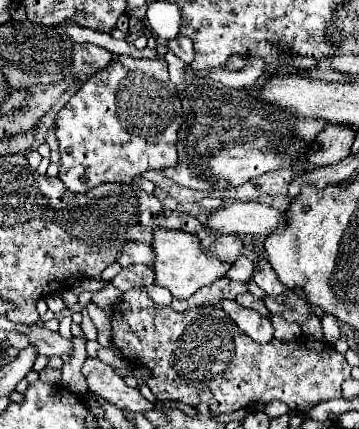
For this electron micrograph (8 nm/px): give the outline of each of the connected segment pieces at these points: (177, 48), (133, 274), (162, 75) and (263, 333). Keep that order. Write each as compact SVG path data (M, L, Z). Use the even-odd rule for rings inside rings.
M174 37L172 41L168 41L168 51L172 51L176 57L180 57L186 65L192 63L192 57L194 57L194 49L192 49L192 41L188 41L186 37Z
M128 265L128 267L122 267L122 271L112 279L112 285L118 287L122 293L132 289L134 285L142 285L142 287L148 287L152 285L152 269L148 265Z
M120 55L96 75L92 75L58 111L56 139L62 155L58 177L62 179L66 189L74 193L86 193L100 183L130 183L144 171L172 167L176 165L176 143L182 123L182 105L176 87L168 79L168 63L160 57L134 59L128 55Z
M220 301L222 309L228 313L228 317L256 343L268 343L272 339L272 323L266 317L260 317L260 313L244 309L242 305L238 305L236 301Z

